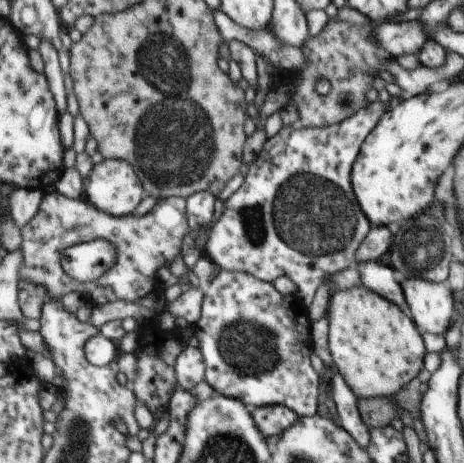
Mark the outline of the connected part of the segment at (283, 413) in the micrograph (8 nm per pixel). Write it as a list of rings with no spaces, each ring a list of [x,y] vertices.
[[[281,405],[251,407],[250,412],[254,423],[265,438],[280,435],[299,420],[294,410]]]

